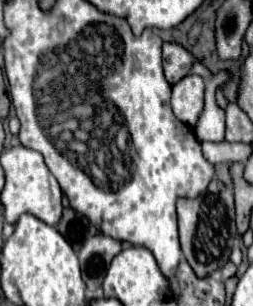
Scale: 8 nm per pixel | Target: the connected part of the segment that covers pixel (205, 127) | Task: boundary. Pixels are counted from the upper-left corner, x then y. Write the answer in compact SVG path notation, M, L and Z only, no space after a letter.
M206 99L206 107L198 125L194 127L198 141L222 141L224 135L224 111L216 105L214 99Z

